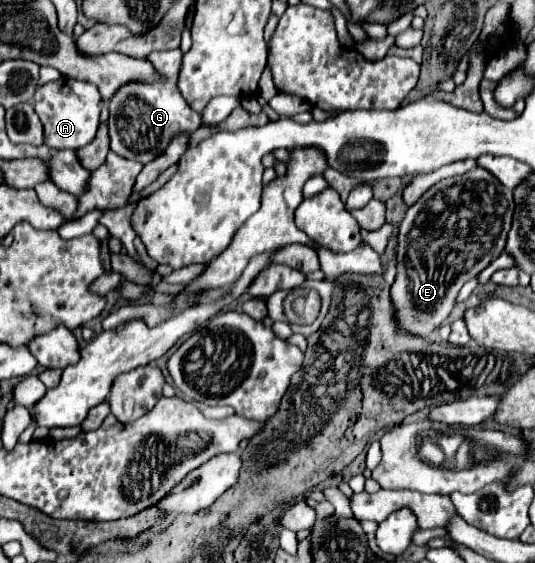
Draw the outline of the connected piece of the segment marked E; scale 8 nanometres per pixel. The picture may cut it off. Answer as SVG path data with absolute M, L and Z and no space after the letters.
M480 167L438 181L406 211L396 245L398 275L390 291L400 329L430 335L440 327L460 287L504 251L512 211L512 191Z

